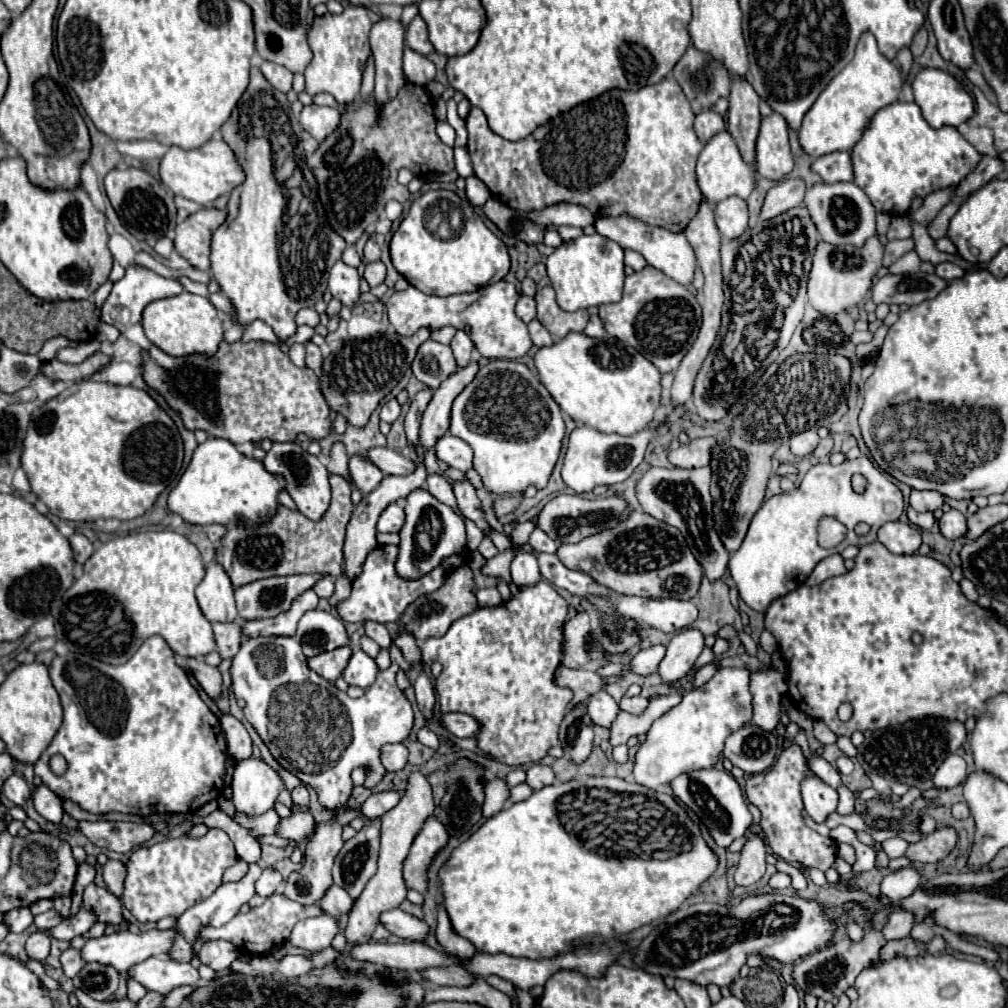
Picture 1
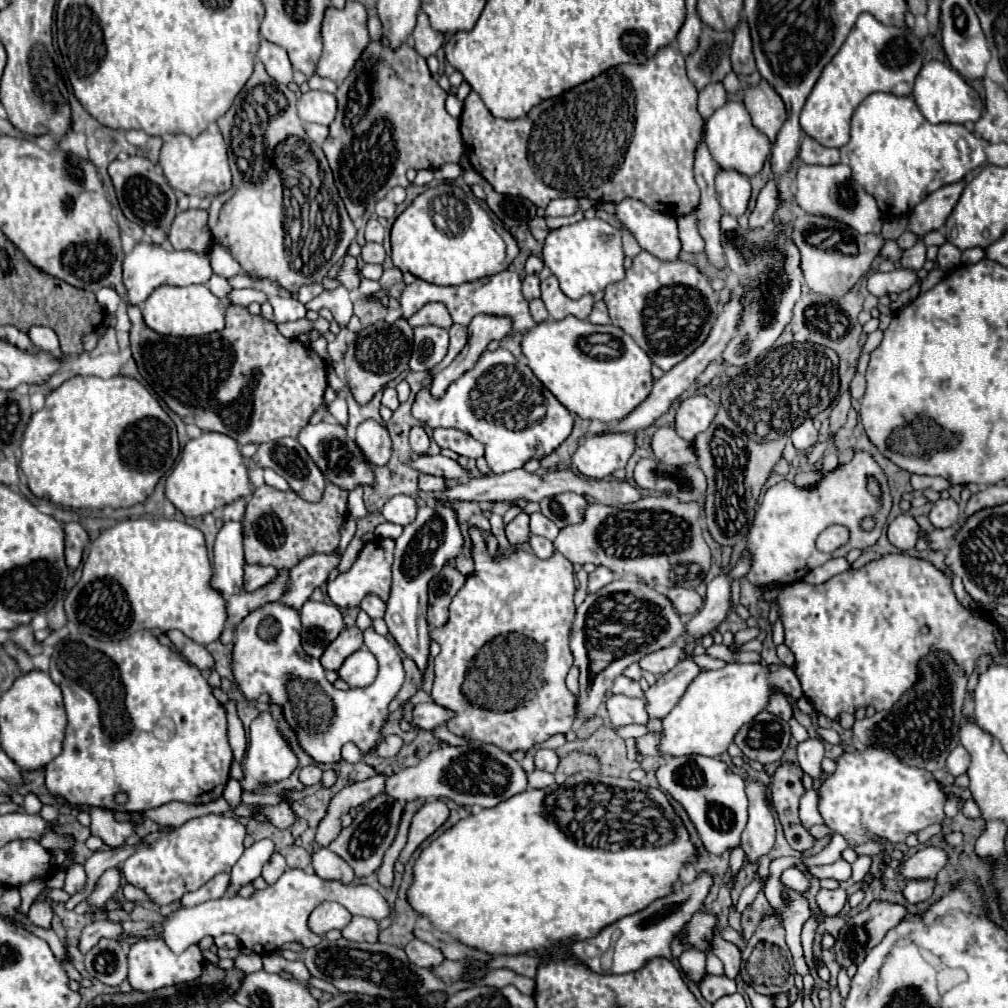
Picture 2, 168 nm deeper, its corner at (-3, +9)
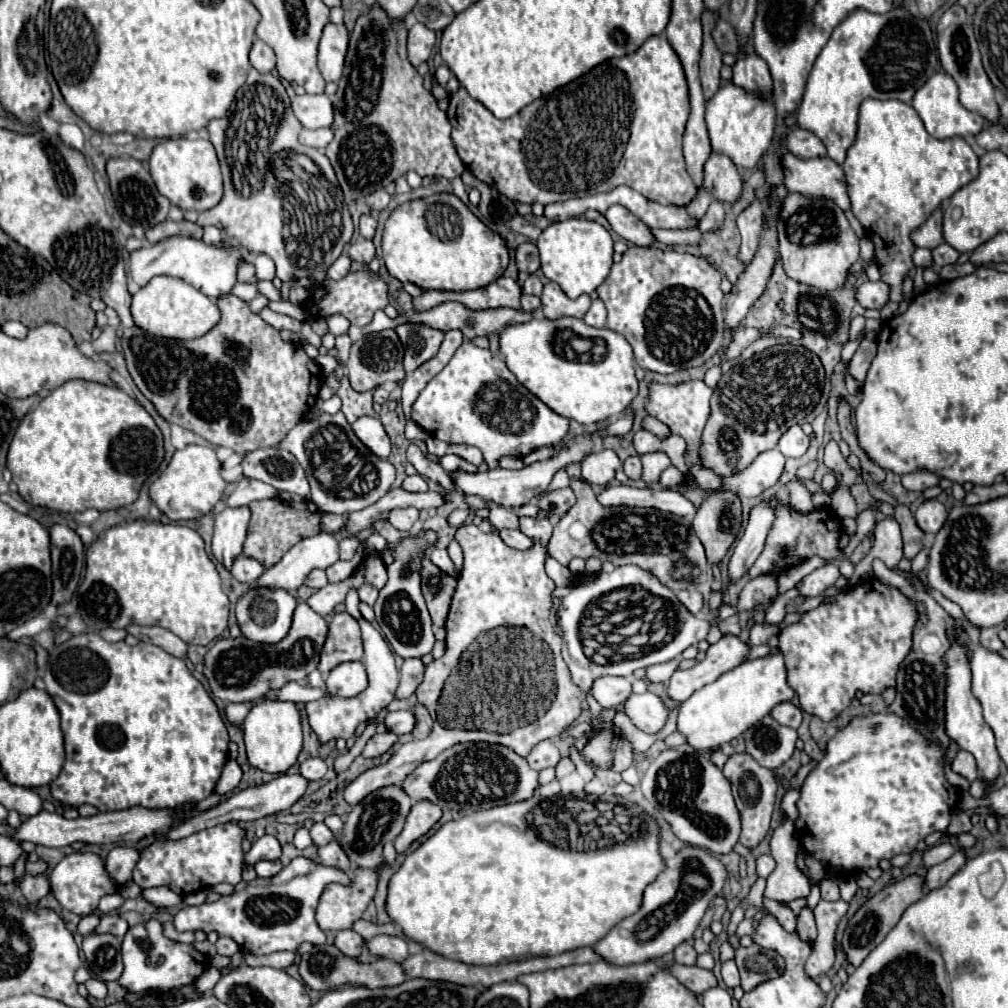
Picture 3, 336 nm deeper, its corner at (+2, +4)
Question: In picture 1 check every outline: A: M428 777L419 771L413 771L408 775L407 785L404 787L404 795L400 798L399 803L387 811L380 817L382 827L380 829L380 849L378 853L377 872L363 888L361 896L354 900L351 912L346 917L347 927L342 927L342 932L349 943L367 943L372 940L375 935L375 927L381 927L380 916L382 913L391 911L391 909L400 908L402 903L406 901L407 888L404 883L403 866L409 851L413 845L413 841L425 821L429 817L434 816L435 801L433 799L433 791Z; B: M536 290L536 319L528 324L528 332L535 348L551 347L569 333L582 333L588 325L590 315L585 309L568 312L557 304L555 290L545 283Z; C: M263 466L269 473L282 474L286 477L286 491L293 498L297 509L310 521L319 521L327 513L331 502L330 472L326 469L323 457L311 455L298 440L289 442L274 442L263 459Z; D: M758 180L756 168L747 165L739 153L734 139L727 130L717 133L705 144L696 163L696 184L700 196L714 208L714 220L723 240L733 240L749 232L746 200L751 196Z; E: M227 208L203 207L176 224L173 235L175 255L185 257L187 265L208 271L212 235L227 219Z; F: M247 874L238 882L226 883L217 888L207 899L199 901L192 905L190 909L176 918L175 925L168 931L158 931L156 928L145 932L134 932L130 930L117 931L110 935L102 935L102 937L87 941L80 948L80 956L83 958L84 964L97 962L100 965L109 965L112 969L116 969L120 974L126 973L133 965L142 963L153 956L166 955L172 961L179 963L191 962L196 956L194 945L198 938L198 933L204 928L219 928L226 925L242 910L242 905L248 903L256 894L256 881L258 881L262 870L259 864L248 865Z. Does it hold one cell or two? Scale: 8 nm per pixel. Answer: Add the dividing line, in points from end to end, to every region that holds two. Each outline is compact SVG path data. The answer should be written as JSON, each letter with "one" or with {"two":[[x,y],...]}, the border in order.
{"A":"one","B":{"two":[[536,317],[536,320],[556,340]]},"C":"one","D":{"two":[[745,200],[739,196],[729,196],[713,207]]},"E":"one","F":{"two":[[172,928],[173,938],[165,954]]}}

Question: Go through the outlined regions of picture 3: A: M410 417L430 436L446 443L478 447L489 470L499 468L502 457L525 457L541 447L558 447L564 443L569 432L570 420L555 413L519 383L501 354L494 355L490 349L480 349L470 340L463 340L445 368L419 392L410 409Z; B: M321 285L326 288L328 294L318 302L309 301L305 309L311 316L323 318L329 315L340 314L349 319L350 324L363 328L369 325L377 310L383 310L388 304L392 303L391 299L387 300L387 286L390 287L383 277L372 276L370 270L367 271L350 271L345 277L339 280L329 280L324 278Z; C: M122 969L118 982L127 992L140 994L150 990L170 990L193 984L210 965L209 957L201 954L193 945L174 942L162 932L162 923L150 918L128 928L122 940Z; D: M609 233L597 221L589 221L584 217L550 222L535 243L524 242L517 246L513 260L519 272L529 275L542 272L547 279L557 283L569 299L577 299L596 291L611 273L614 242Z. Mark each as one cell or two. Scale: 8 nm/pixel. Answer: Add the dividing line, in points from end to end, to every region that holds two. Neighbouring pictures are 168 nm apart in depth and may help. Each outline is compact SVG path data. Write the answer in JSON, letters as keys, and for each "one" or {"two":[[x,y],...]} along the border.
{"A":"one","B":"one","C":"one","D":{"two":[[535,243],[539,254],[539,271]]}}

